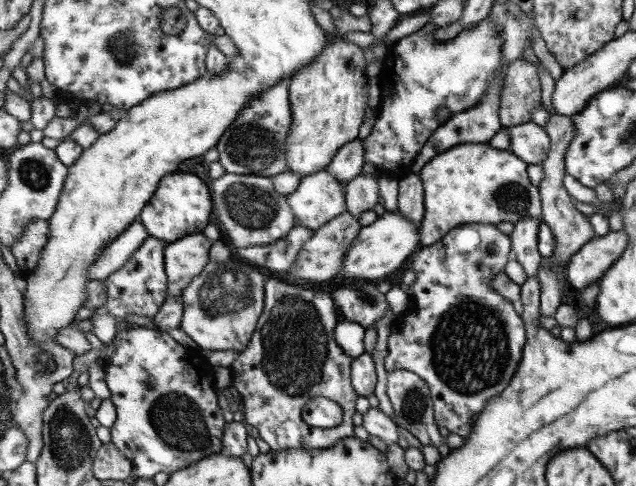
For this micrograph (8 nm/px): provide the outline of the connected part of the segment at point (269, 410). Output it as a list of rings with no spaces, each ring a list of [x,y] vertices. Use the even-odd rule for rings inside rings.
[[[271,274],[266,283],[265,315],[249,342],[248,349],[239,353],[232,363],[233,386],[237,389],[244,405],[244,417],[250,425],[256,427],[260,438],[269,446],[269,450],[280,452],[287,448],[305,448],[324,450],[336,445],[345,438],[353,437],[353,415],[357,413],[356,403],[360,395],[352,384],[352,356],[335,341],[335,329],[342,319],[335,311],[336,302],[332,294],[319,290],[315,285],[294,284],[283,279],[281,275]],[[313,398],[329,398],[344,409],[341,425],[332,428],[312,427],[304,420],[305,405]]]

